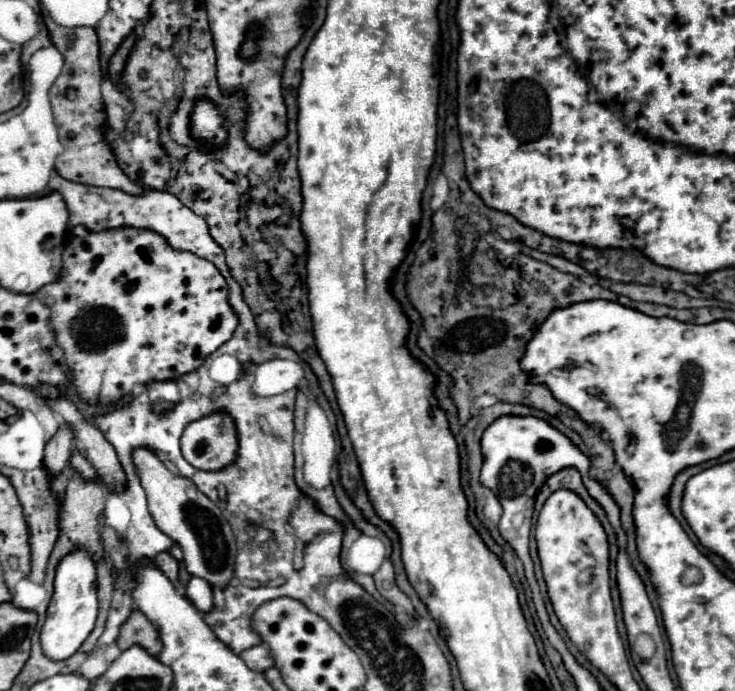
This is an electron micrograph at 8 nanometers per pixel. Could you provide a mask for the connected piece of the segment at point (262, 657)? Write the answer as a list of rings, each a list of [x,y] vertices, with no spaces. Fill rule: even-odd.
[[[258,644],[256,650],[244,650],[240,656],[248,664],[248,668],[254,668],[258,672],[264,672],[274,666],[274,660],[272,660],[266,644]]]

